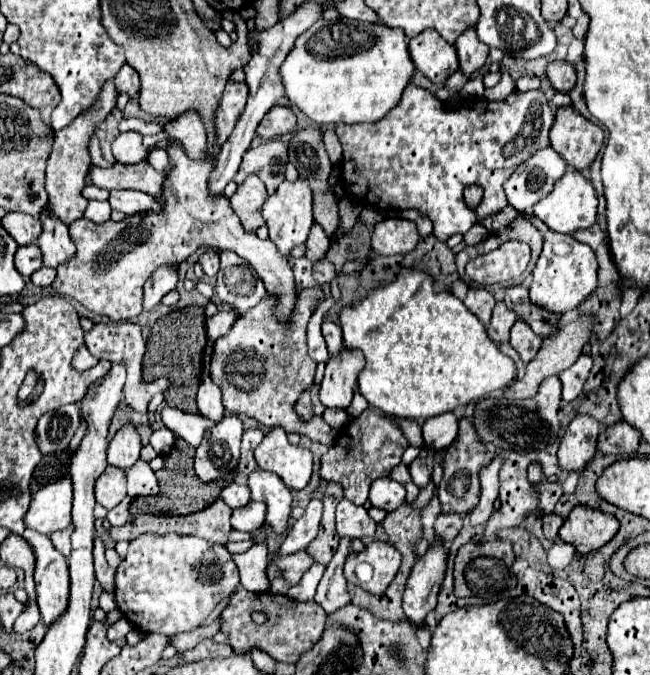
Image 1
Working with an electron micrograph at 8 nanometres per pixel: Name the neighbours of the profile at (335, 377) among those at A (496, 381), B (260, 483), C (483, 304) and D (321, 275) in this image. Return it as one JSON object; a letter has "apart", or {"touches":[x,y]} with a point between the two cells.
{"A":{"touches":[364,360]},"B":"apart","C":"apart","D":"apart"}

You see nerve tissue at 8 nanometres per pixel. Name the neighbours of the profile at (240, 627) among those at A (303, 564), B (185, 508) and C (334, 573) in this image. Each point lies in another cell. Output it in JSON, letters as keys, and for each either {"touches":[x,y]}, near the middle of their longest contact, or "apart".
{"A":{"touches":[277,593]},"B":"apart","C":{"touches":[320,606]}}

